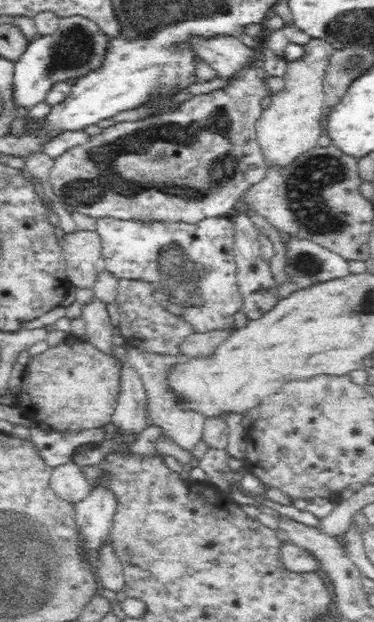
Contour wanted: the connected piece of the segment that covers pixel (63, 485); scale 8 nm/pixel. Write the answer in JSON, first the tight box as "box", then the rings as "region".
{"box":[50,461,93,503],"region":[[[71,461],[53,469],[50,486],[60,498],[76,503],[82,501],[91,492],[93,485],[88,483],[80,468]]]}

